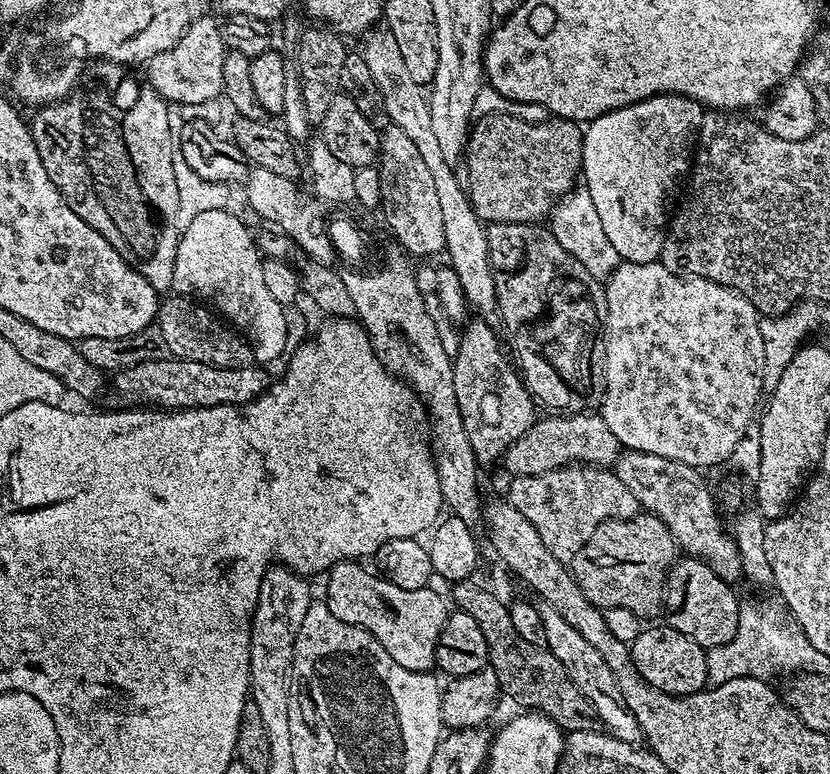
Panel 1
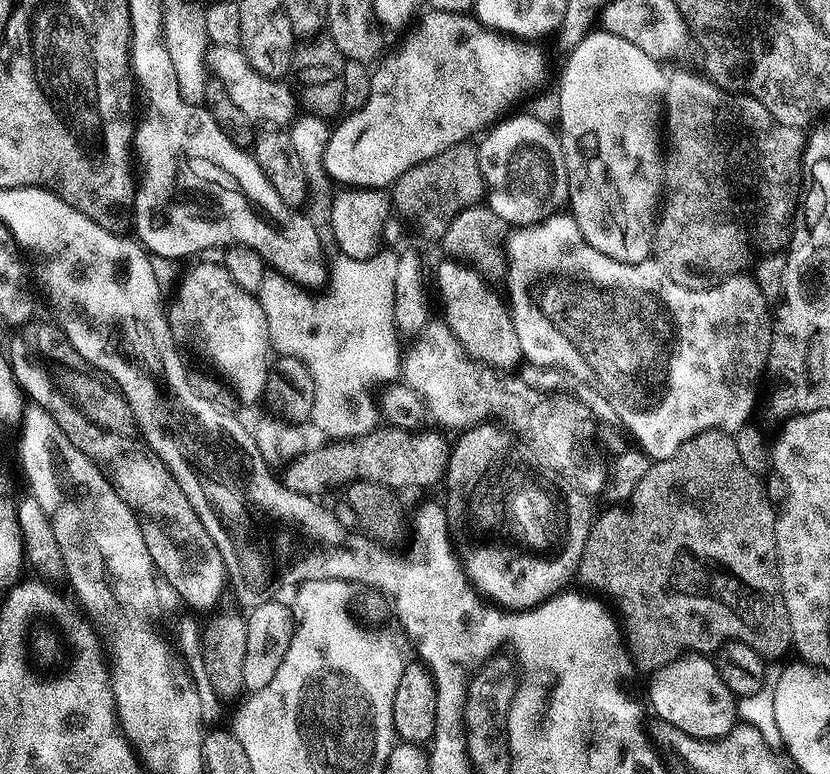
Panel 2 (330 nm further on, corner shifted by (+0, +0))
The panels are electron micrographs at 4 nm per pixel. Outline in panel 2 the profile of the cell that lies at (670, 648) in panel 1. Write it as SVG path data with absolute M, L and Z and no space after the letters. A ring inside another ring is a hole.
M683 654L651 673L648 700L655 715L699 740L725 736L738 723L737 697L732 697L729 681L720 676L720 668L712 665L704 654Z

